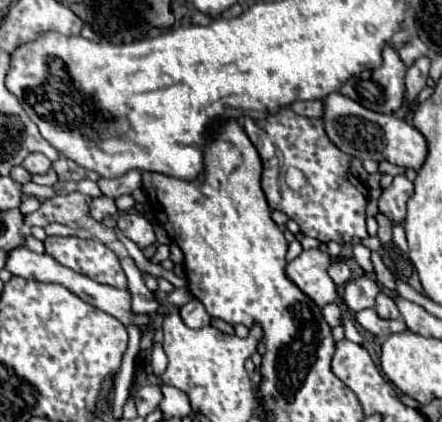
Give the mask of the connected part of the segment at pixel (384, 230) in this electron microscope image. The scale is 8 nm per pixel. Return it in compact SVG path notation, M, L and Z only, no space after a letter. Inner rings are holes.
M379 213L375 219L377 219L377 223L379 223L379 239L381 239L381 243L391 247L391 225L389 225L387 217Z

